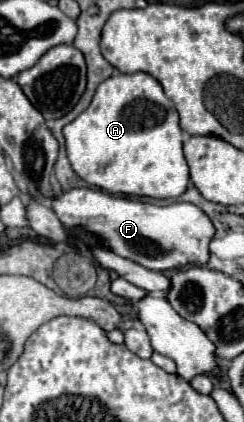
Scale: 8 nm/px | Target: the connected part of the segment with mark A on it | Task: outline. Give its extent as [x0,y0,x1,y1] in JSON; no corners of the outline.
[63,72,189,198]

